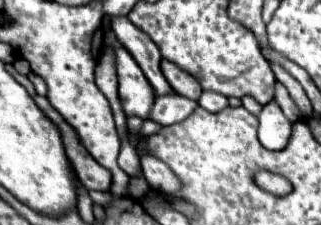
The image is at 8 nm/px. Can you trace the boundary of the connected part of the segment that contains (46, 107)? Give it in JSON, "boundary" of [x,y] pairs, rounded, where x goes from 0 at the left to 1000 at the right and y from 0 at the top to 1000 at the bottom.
{"boundary":[[[109,427],[109,453],[140,498],[140,516],[153,516],[178,551],[178,569],[190,578],[209,693],[234,738],[246,809],[259,809],[259,827],[271,844],[336,849],[349,800],[343,760],[321,747],[296,702],[283,702],[283,684],[265,667],[265,649],[252,649],[252,622],[240,613],[240,587],[196,533],[196,516],[153,462],[146,436]]]}

